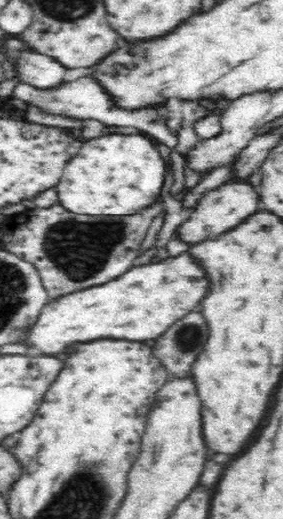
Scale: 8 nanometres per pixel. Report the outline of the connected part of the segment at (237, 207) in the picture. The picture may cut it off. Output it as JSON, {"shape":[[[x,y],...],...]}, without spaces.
{"shape":[[[225,183],[213,187],[210,192],[203,194],[194,210],[191,211],[190,218],[178,226],[177,237],[188,247],[195,247],[208,238],[214,238],[238,226],[248,214],[254,214],[258,210],[256,204],[258,204],[258,194],[250,188],[248,183]]]}

